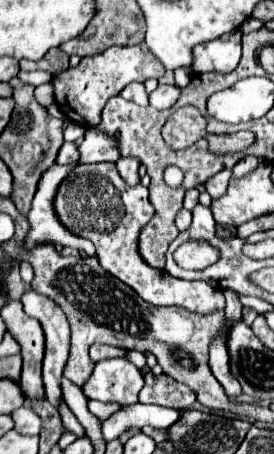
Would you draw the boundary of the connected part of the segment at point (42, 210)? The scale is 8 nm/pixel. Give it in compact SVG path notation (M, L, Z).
M74 163L72 165L52 165L40 179L40 185L38 185L38 191L36 191L32 200L32 207L27 215L32 229L26 237L26 247L32 249L34 245L38 243L48 243L48 241L54 241L54 243L62 243L66 247L72 249L84 249L84 253L90 257L96 255L96 249L94 245L88 241L88 239L80 239L76 237L74 233L70 233L56 217L56 211L54 211L54 195L56 195L56 189L58 189L58 183L62 183L62 179L74 169Z

